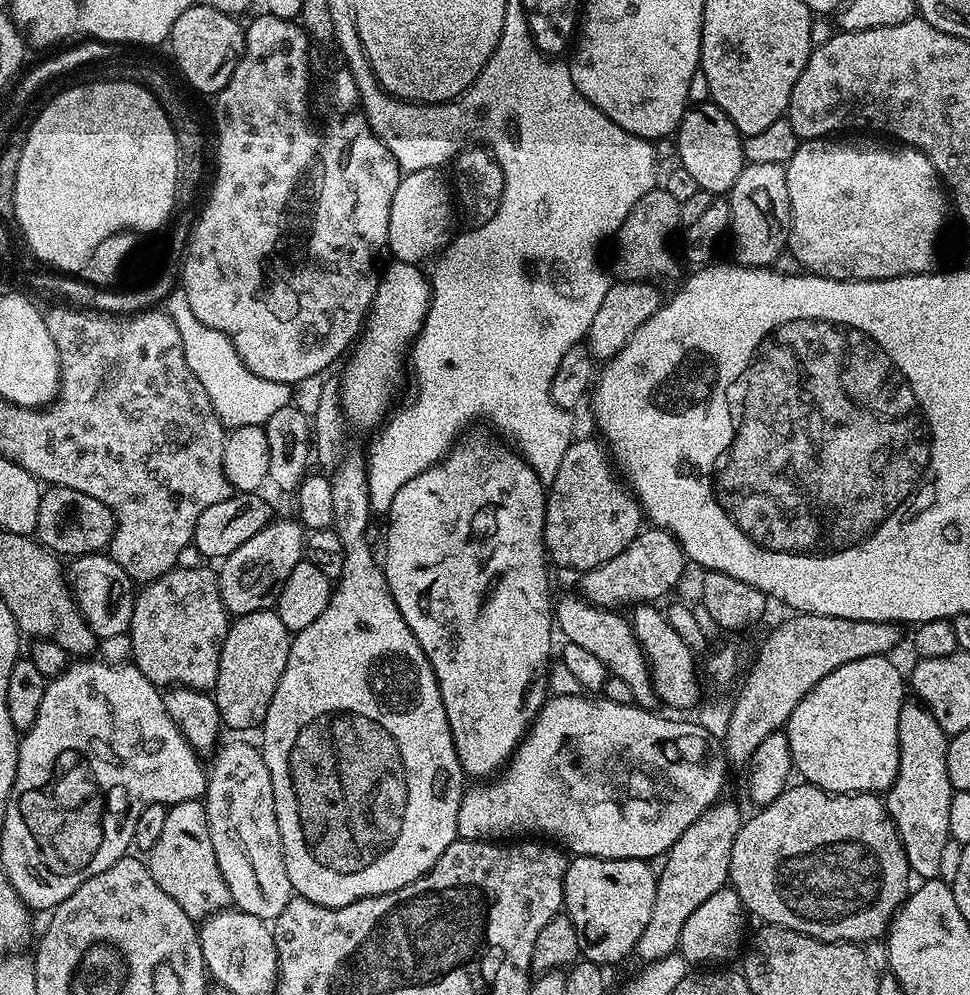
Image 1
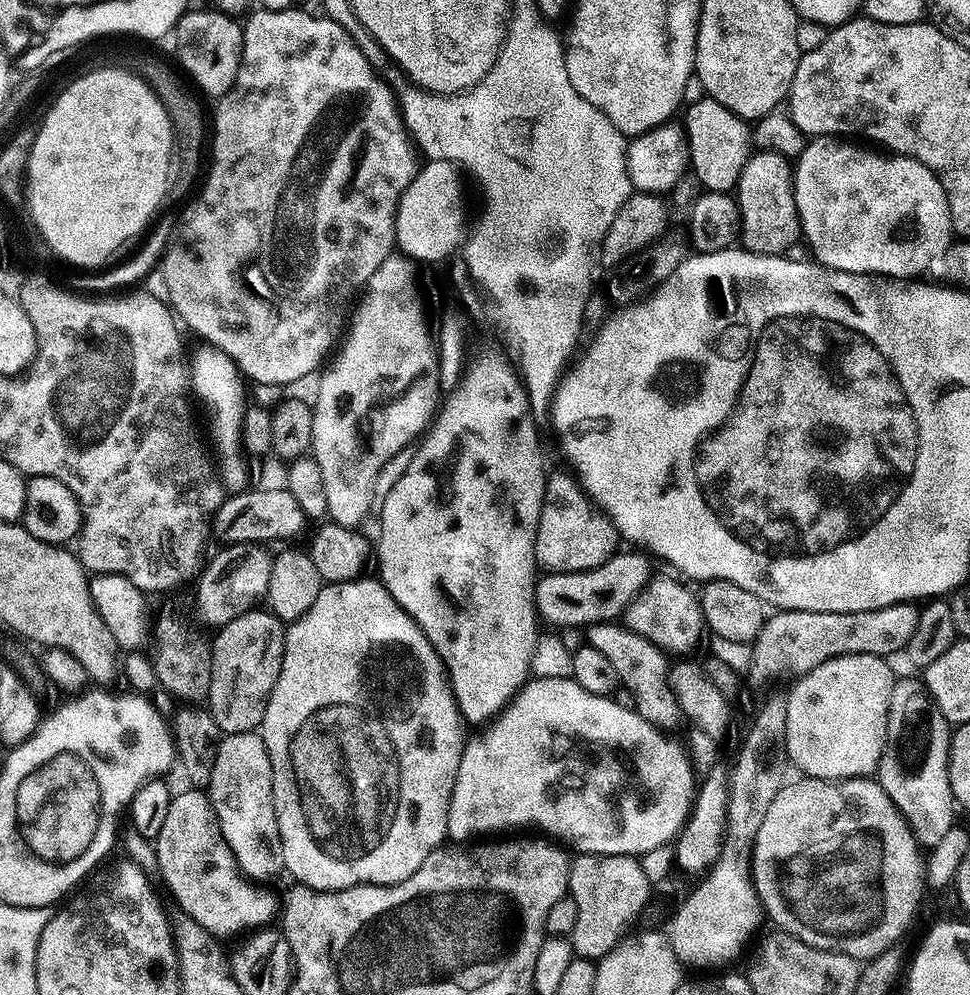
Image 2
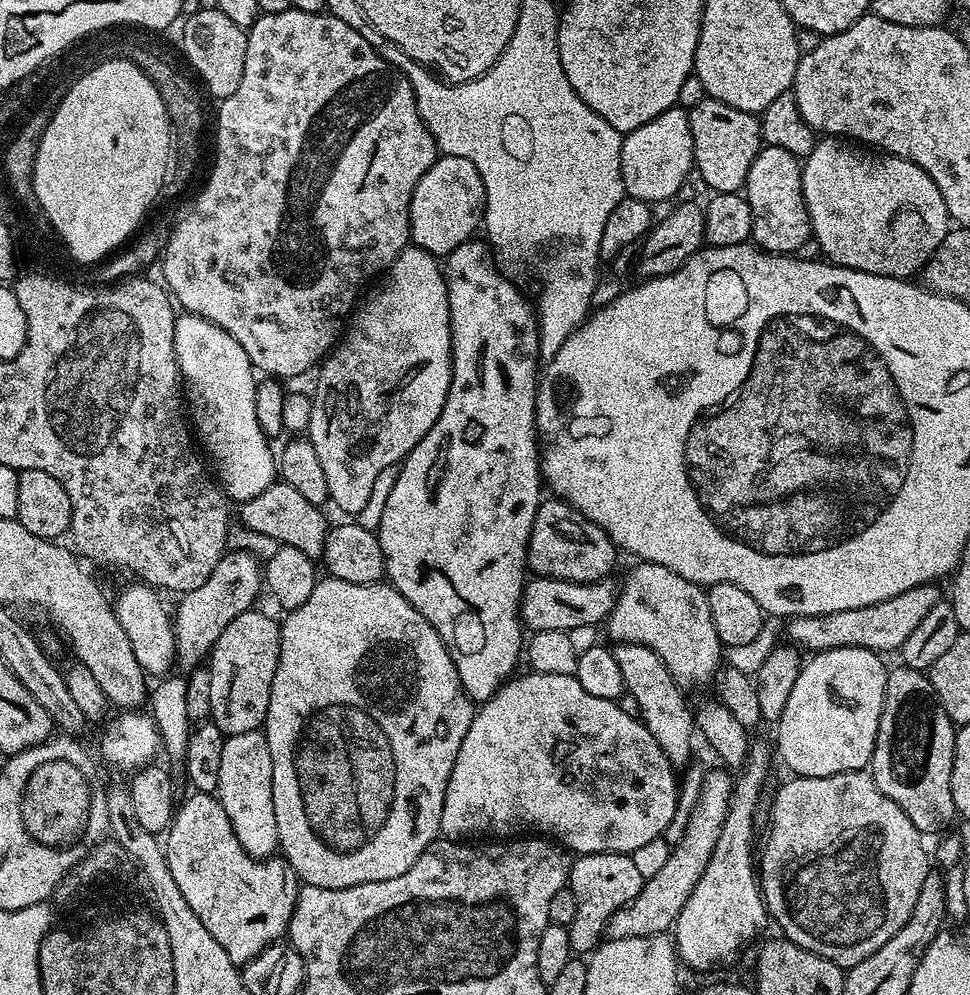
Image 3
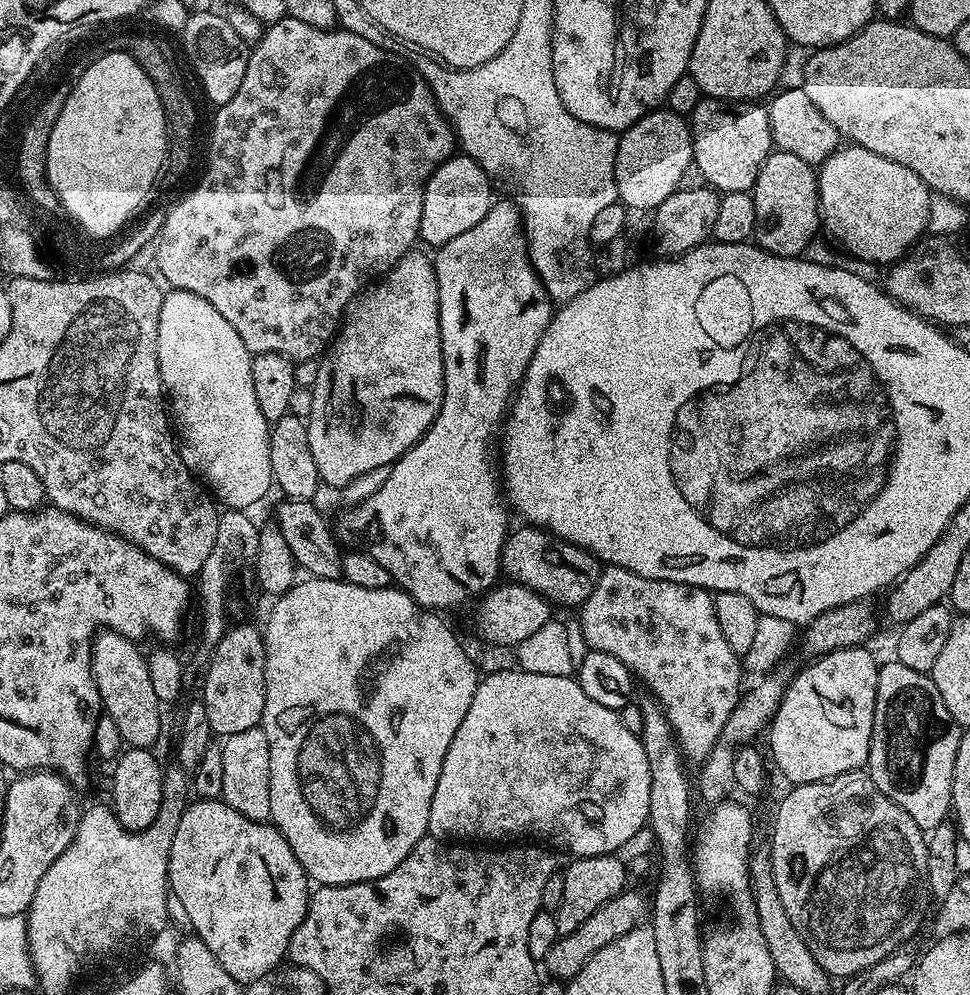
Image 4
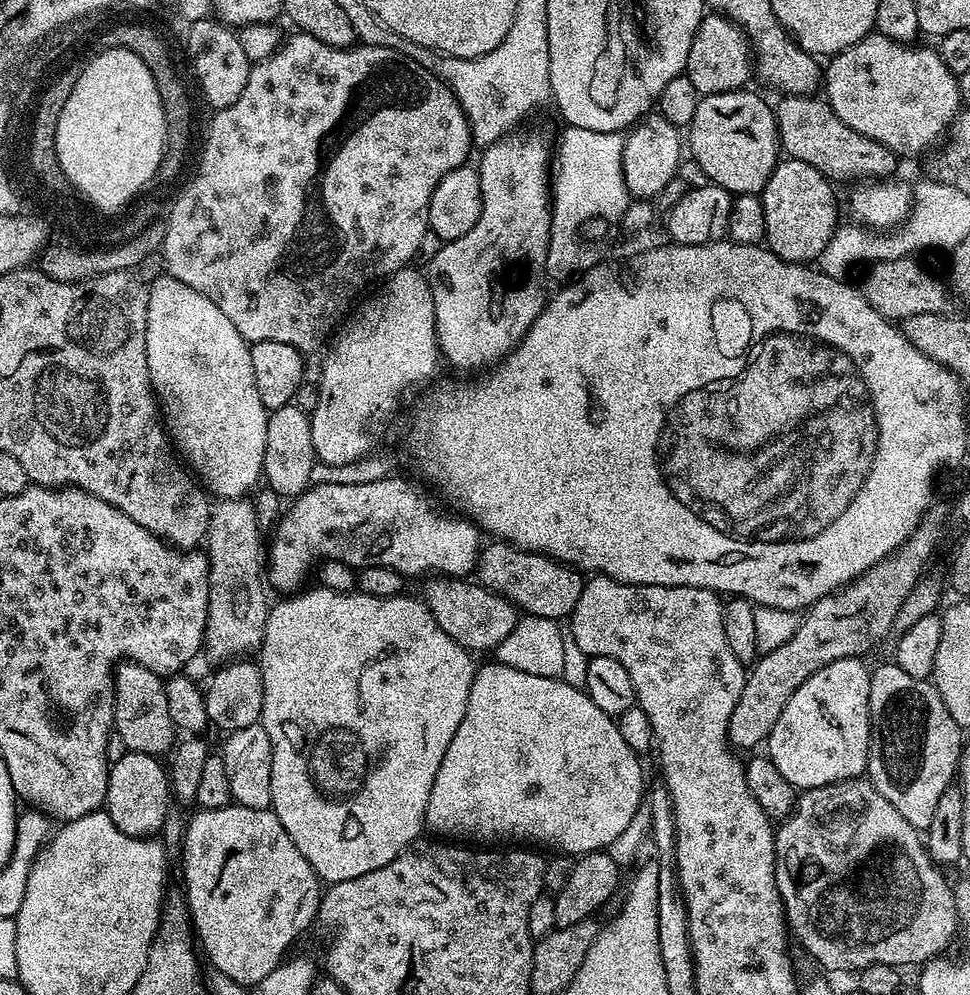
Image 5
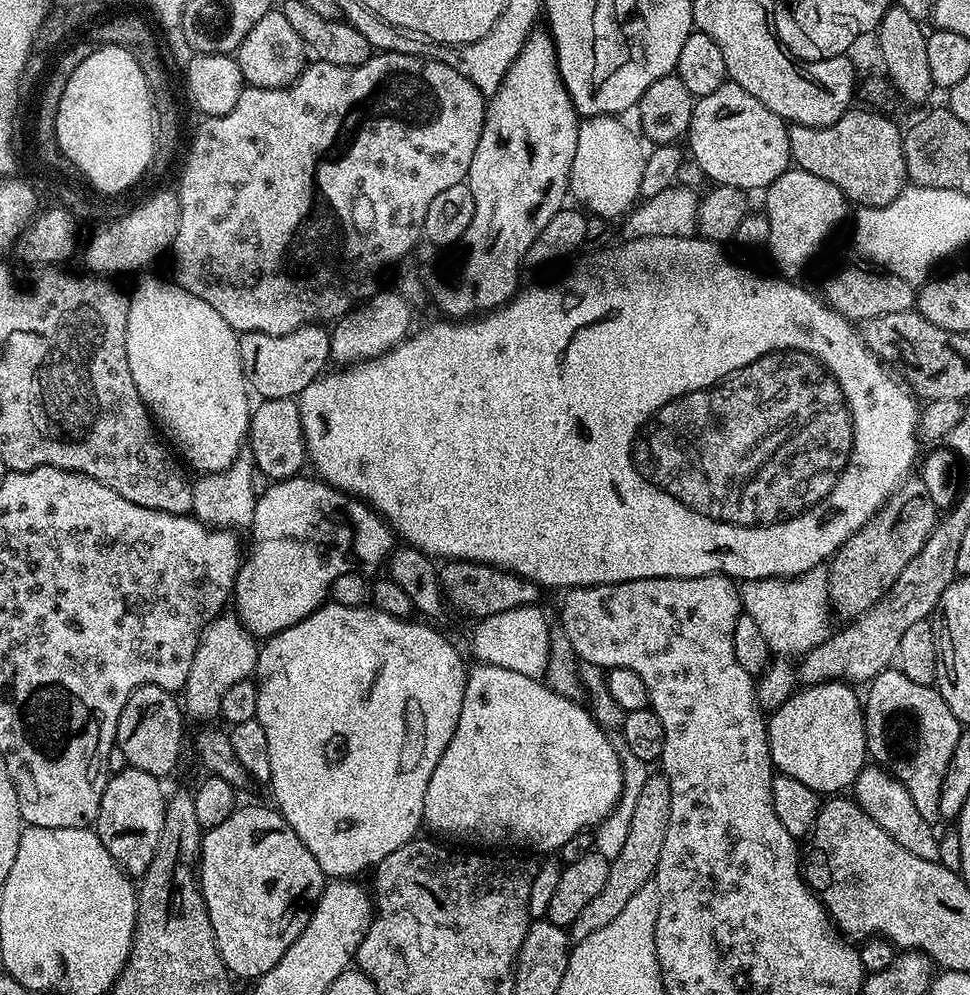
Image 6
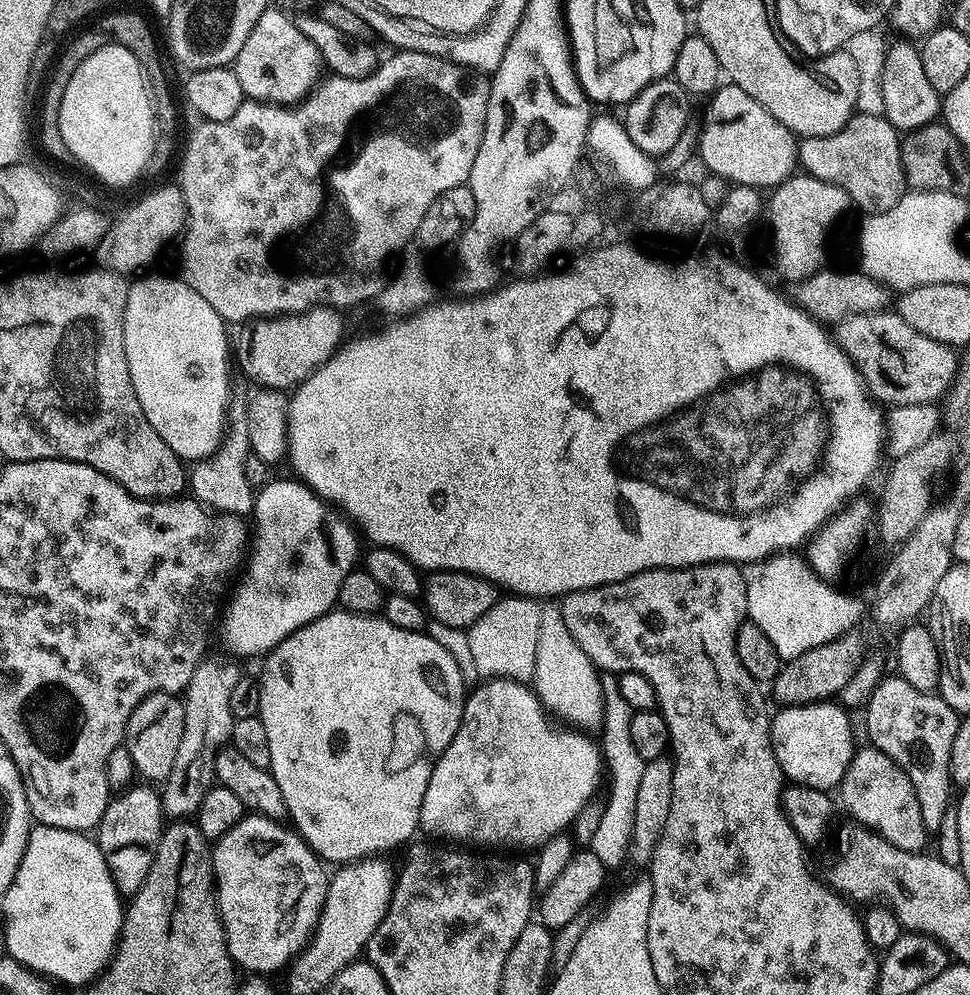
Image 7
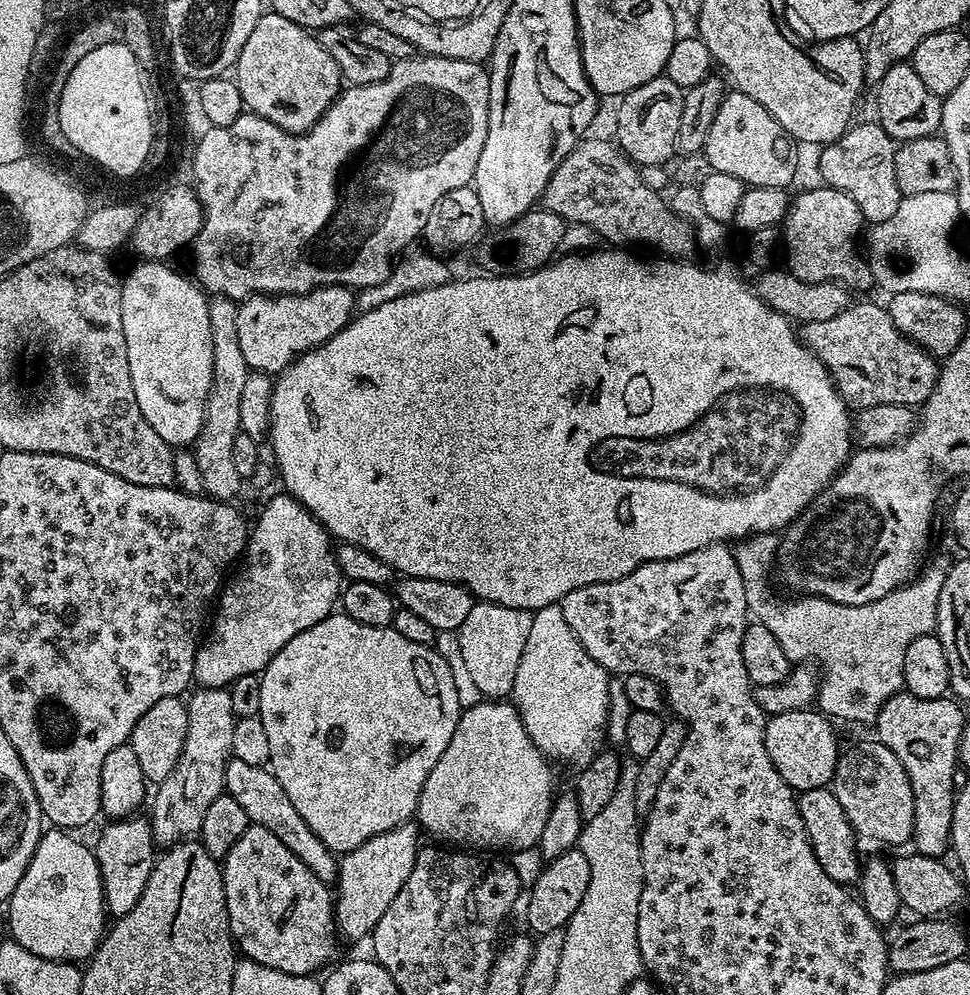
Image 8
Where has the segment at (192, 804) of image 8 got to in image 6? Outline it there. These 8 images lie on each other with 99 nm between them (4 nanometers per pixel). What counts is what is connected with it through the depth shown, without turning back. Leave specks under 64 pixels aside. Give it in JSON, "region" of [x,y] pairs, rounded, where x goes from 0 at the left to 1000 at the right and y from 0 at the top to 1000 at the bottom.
{"region":[[[228,617],[214,624],[206,638],[204,653],[200,653],[200,665],[196,665],[196,681],[192,681],[188,692],[193,719],[222,721],[229,710],[229,697],[263,676],[267,656],[265,640],[246,618]]]}

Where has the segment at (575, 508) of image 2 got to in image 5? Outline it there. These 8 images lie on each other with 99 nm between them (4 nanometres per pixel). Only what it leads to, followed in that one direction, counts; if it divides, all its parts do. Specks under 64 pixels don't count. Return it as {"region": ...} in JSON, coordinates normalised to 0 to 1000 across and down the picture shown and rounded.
{"region":[[[503,546],[498,548],[489,572],[490,582],[498,591],[520,599],[537,616],[546,619],[558,619],[574,625],[589,620],[602,592],[603,580],[595,572],[588,567],[580,567],[578,563],[571,563],[560,555],[543,555],[533,547]]]}

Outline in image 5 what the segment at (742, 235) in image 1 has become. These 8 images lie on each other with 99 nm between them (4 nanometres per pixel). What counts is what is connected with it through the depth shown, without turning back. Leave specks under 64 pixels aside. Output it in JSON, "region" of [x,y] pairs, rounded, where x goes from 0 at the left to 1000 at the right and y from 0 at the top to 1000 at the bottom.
{"region":[[[808,159],[794,175],[786,194],[790,211],[790,247],[812,265],[833,265],[852,251],[852,243],[861,235],[862,193],[859,182],[831,163]]]}

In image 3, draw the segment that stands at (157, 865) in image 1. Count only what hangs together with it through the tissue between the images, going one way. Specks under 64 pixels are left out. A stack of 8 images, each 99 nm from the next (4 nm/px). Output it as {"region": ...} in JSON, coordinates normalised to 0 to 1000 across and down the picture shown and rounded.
{"region":[[[198,796],[190,805],[185,805],[178,815],[177,827],[171,837],[171,855],[175,878],[179,878],[179,886],[184,886],[184,894],[192,902],[192,907],[204,923],[208,923],[208,931],[221,939],[221,944],[233,959],[245,971],[257,969],[271,953],[286,948],[296,938],[297,928],[303,919],[305,904],[311,888],[303,873],[292,862],[265,862],[259,860],[245,846],[237,826],[233,822],[233,814],[229,814],[226,803],[212,796]]]}

